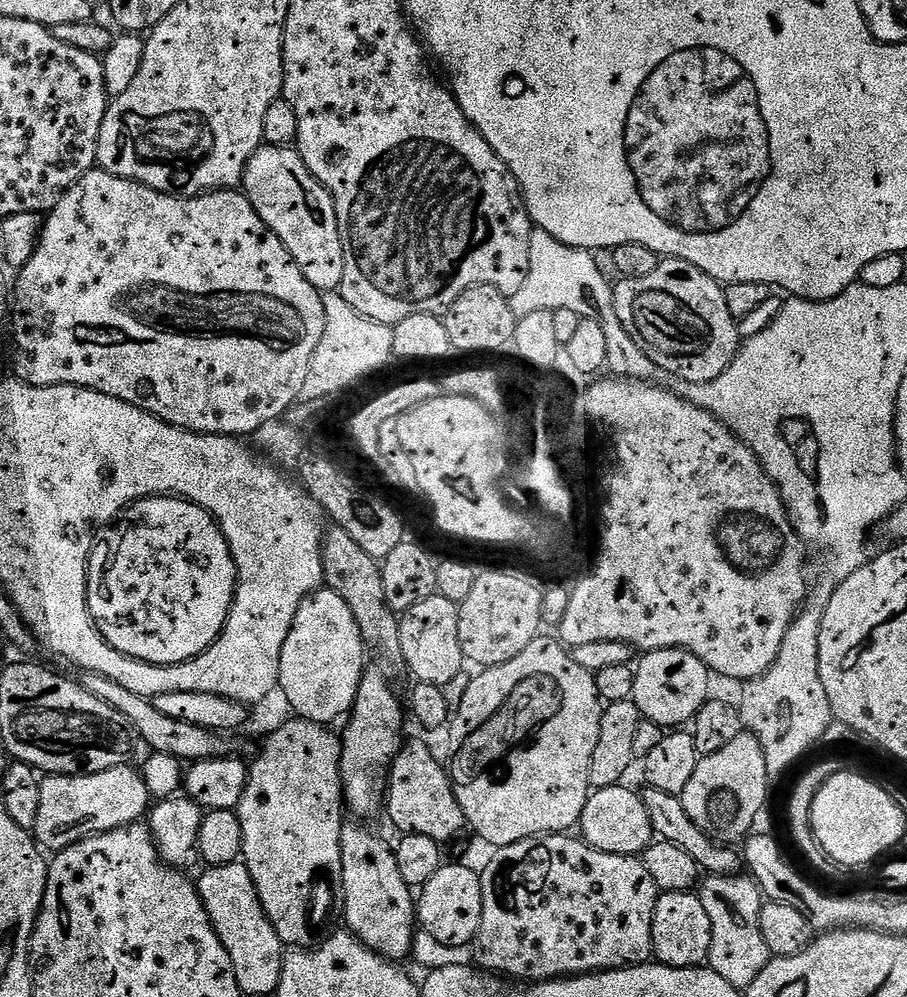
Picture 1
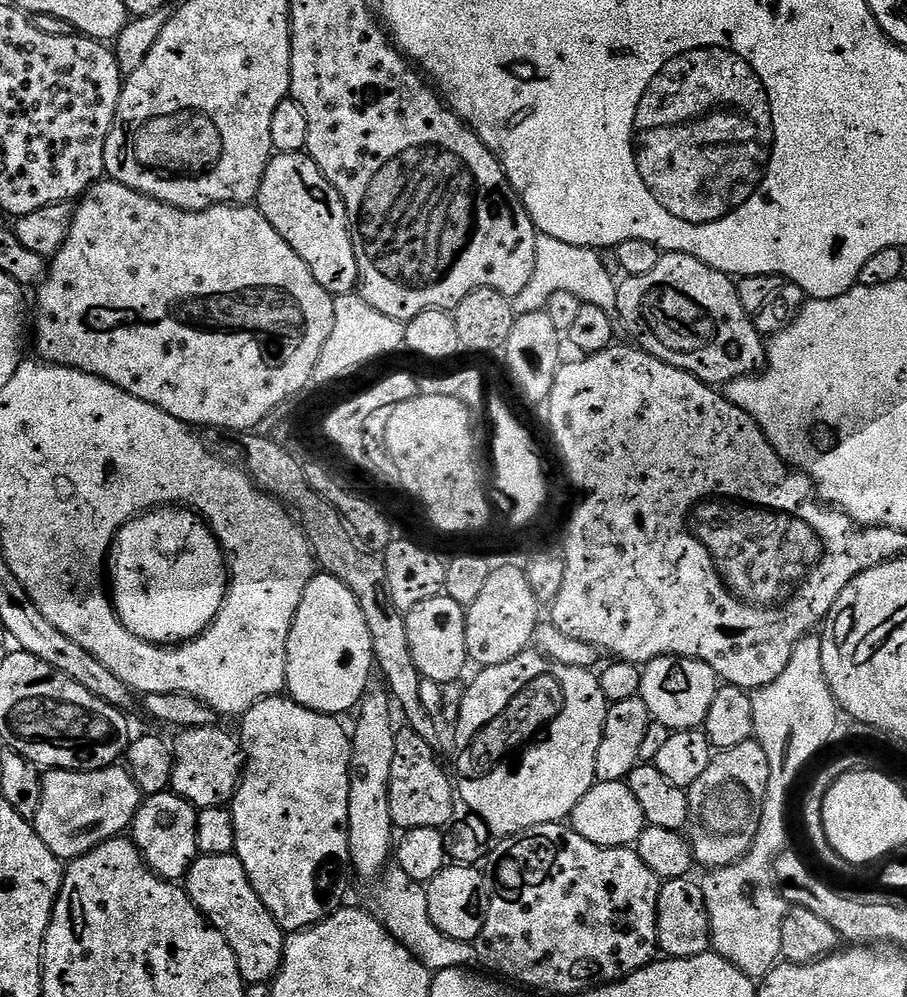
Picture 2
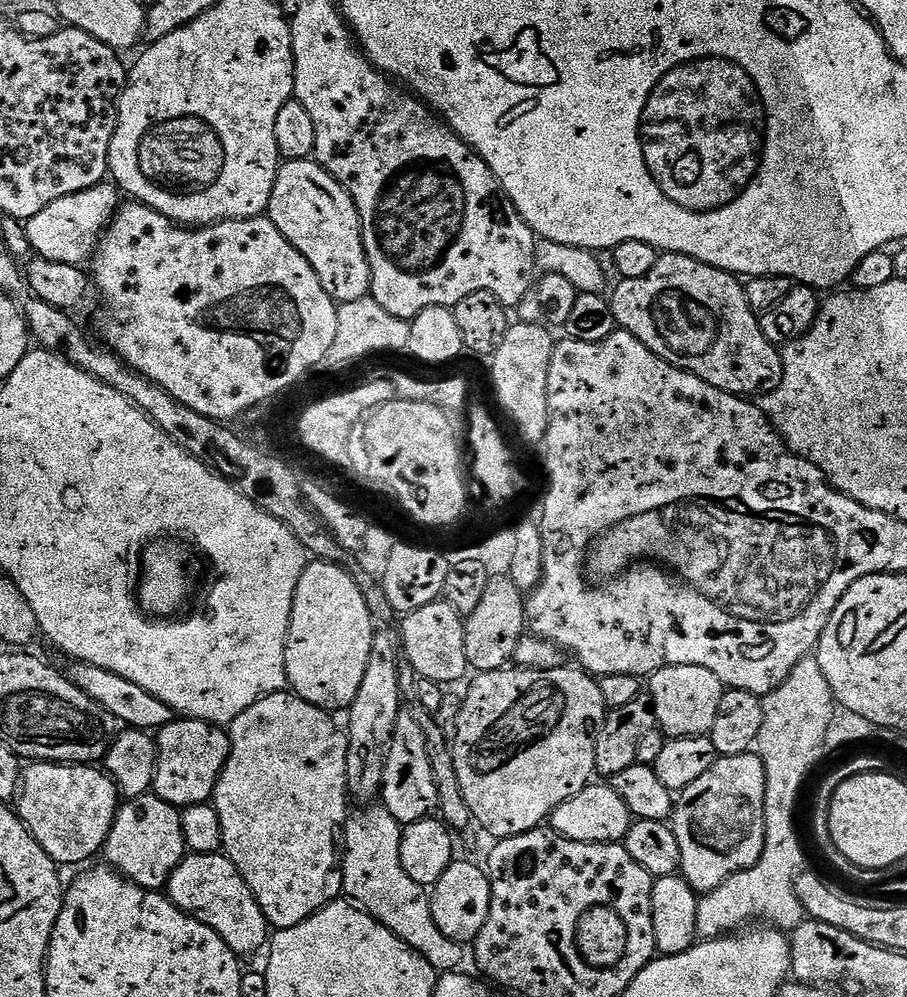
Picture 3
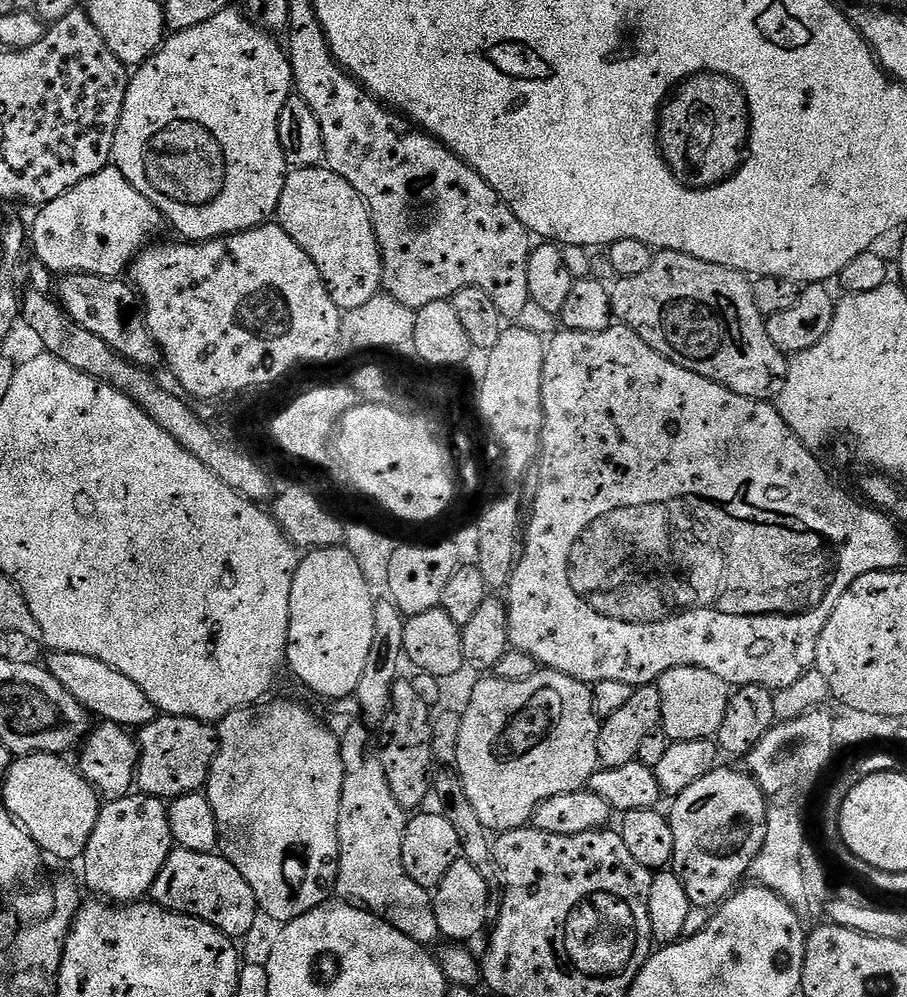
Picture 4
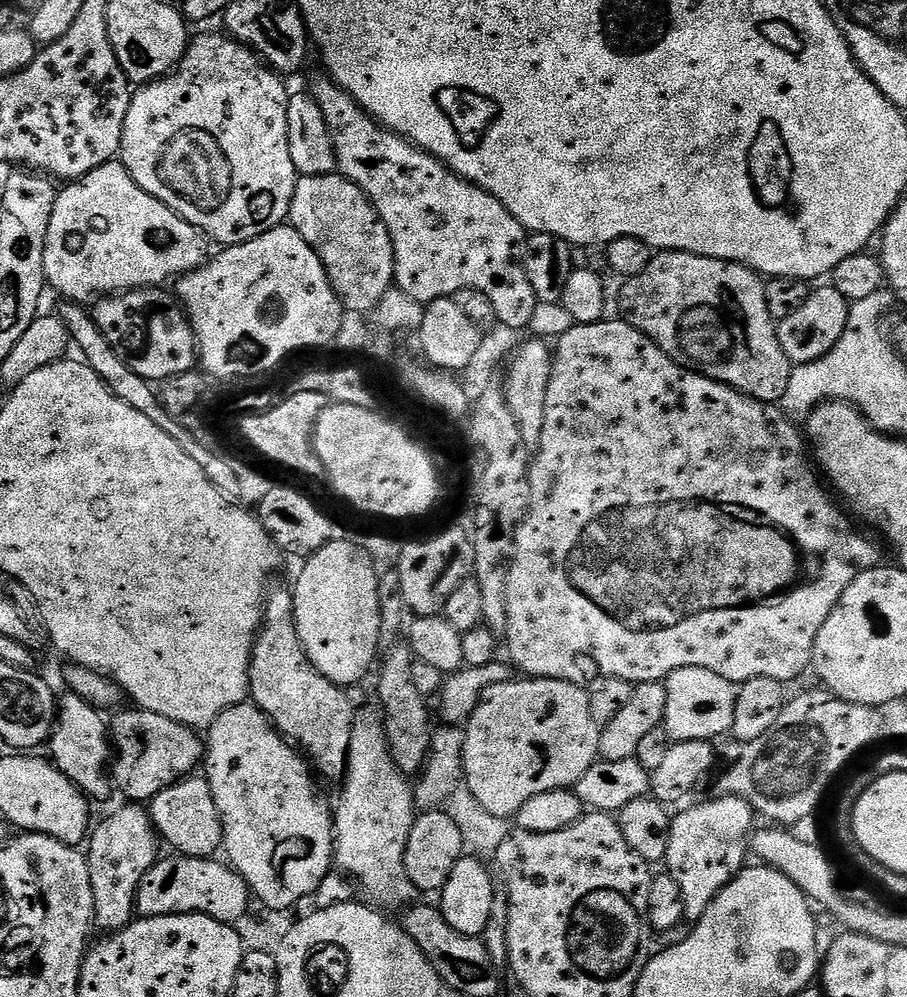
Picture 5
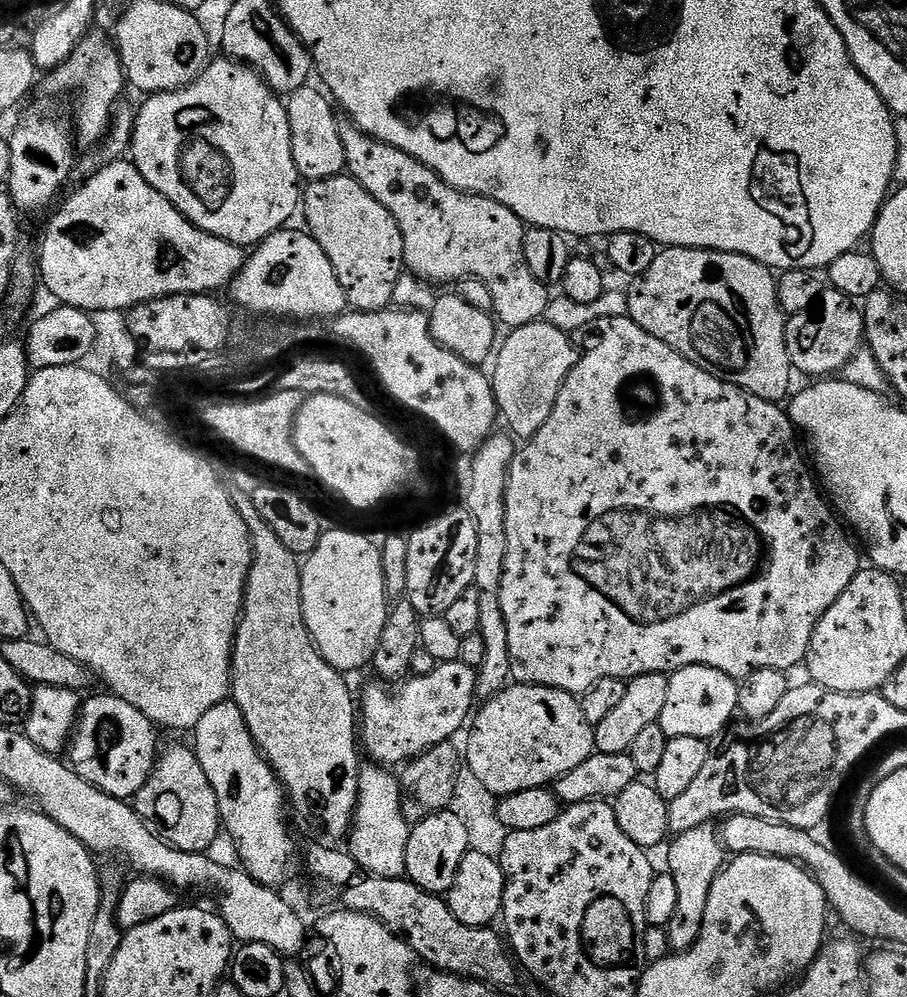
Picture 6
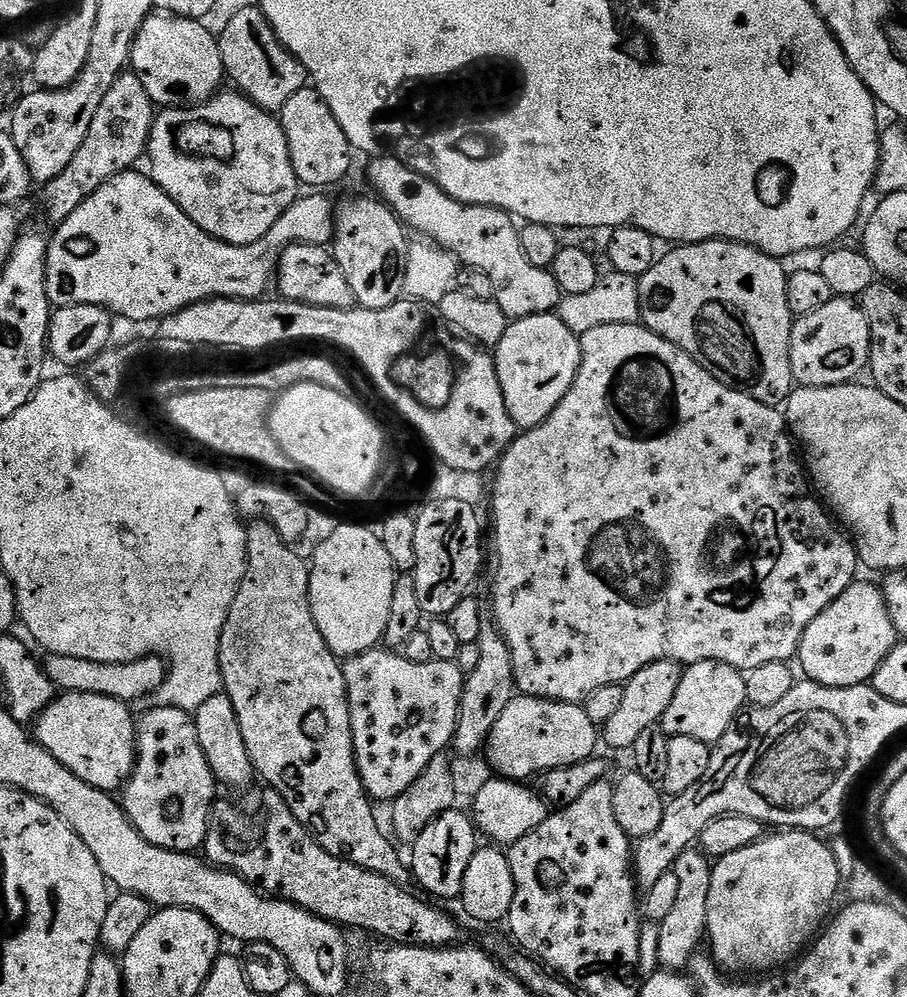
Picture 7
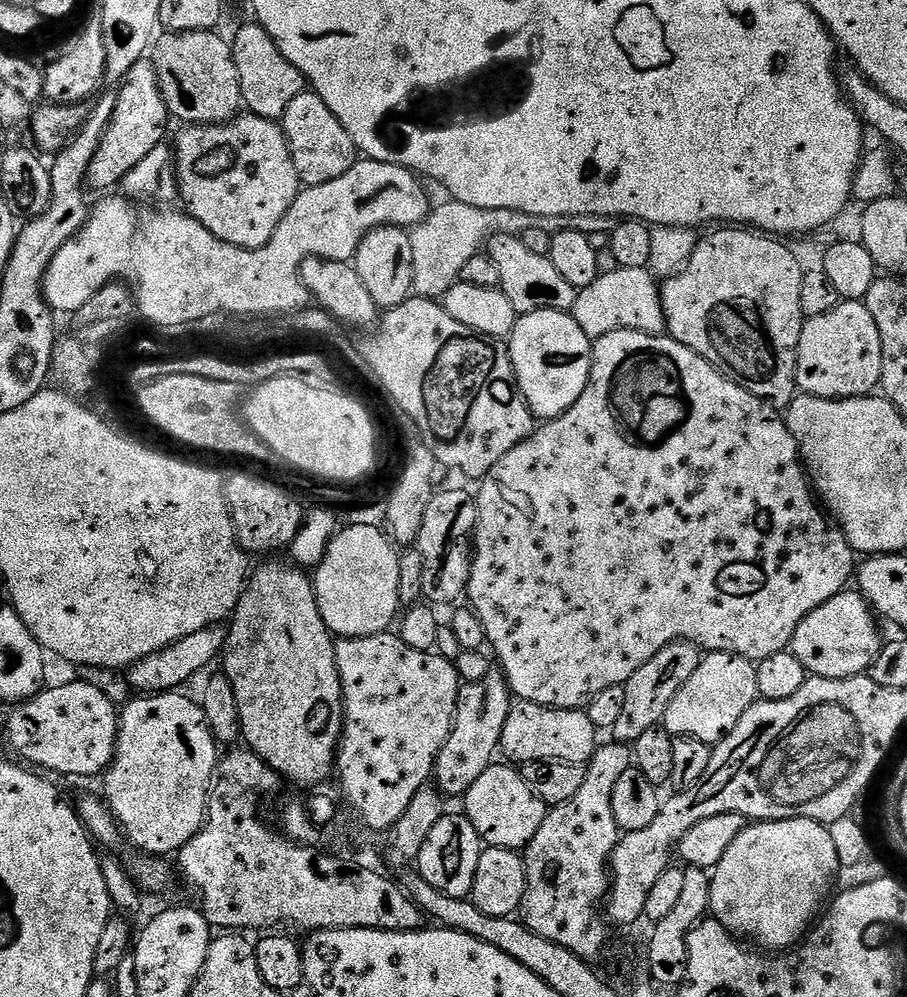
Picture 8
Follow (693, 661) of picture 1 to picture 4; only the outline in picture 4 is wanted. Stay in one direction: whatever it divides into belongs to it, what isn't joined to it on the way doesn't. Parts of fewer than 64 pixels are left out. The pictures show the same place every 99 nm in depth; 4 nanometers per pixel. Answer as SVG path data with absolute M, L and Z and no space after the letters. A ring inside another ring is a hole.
M675 668L666 670L658 681L662 696L662 718L660 723L663 732L668 735L669 741L678 740L706 740L715 737L722 726L722 718L726 718L726 706L730 695L730 686L718 674L710 674L710 670L701 668Z

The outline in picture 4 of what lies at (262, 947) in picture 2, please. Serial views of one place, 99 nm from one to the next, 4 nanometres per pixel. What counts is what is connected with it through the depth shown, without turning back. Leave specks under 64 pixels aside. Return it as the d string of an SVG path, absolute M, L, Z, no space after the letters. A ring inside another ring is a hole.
M173 847L170 858L166 858L166 866L162 866L158 878L154 878L150 896L160 907L198 918L229 938L246 935L255 926L258 917L250 882L238 874L238 870L223 854Z

